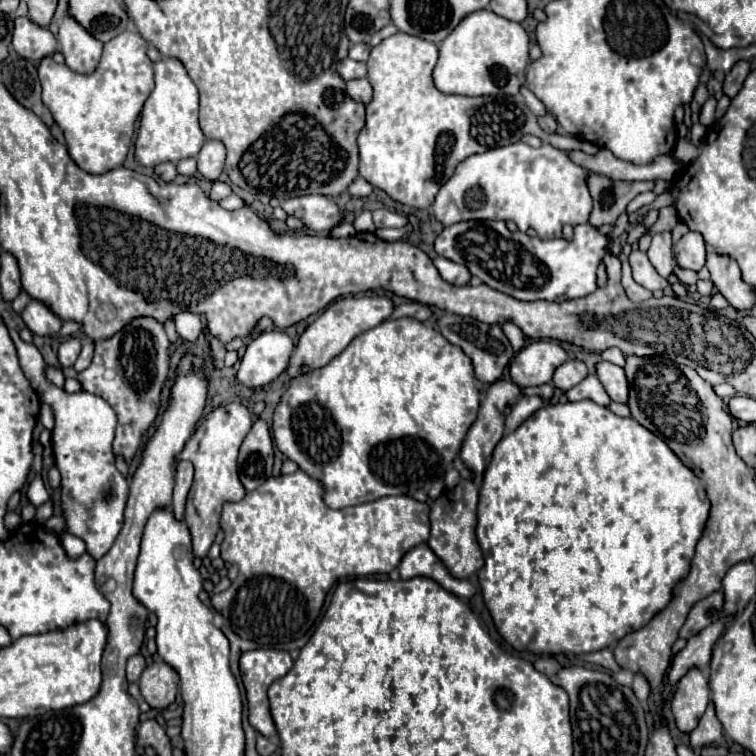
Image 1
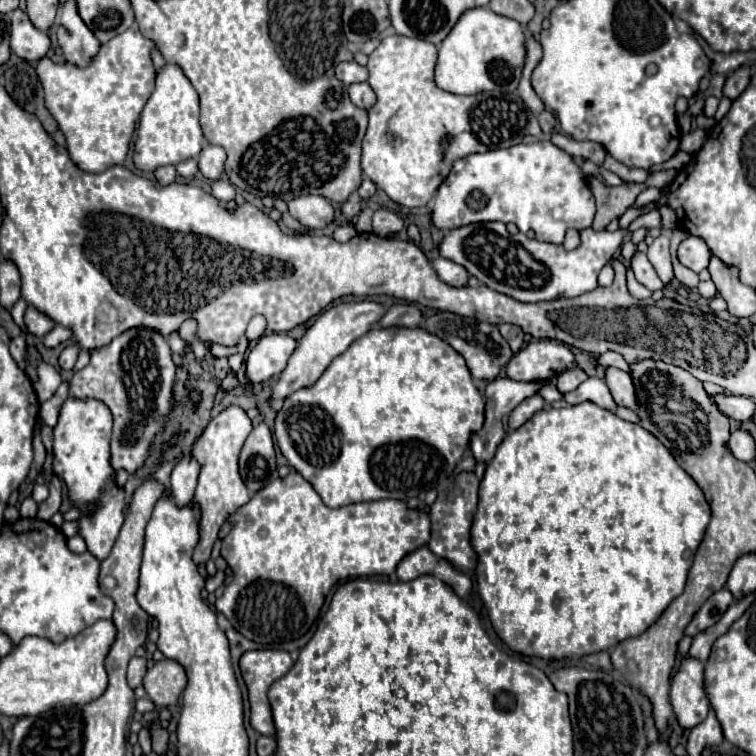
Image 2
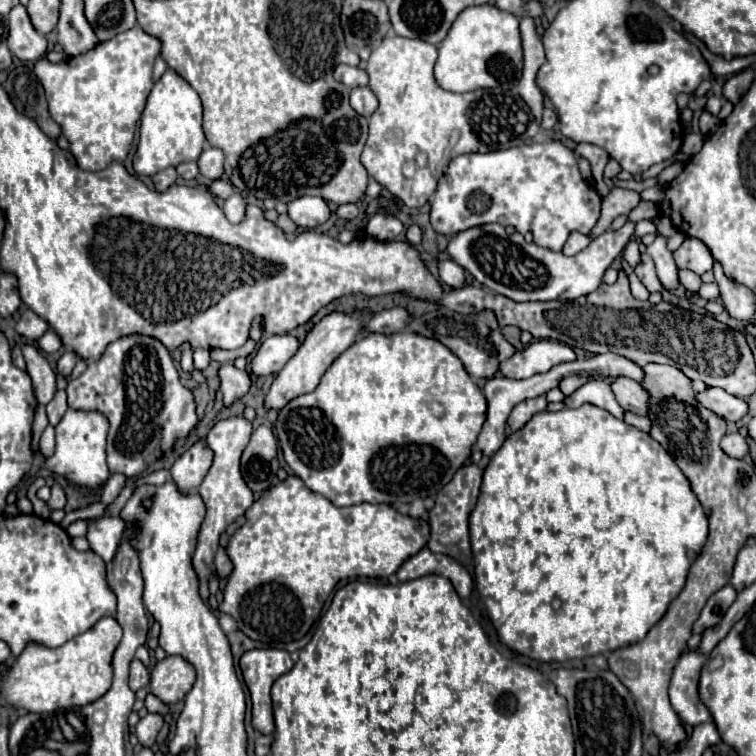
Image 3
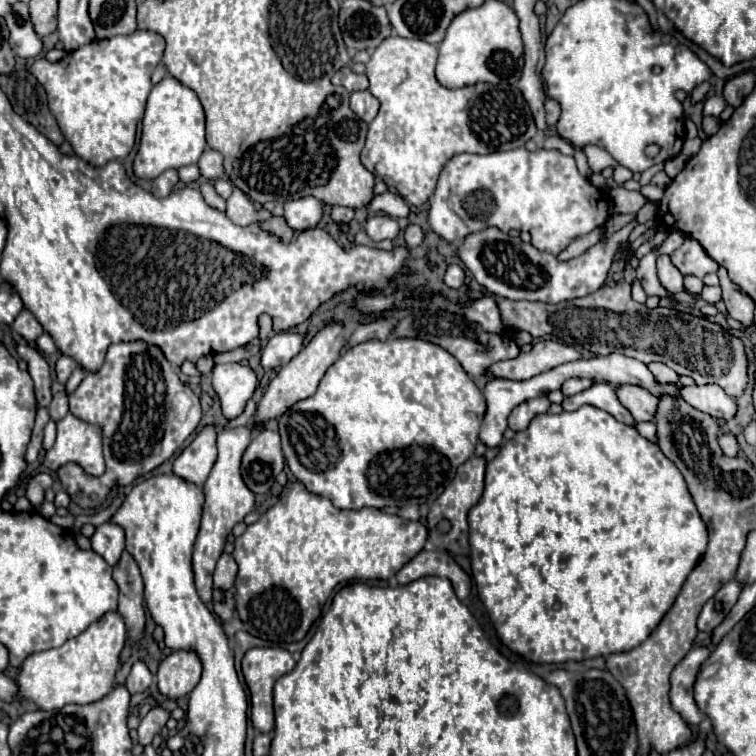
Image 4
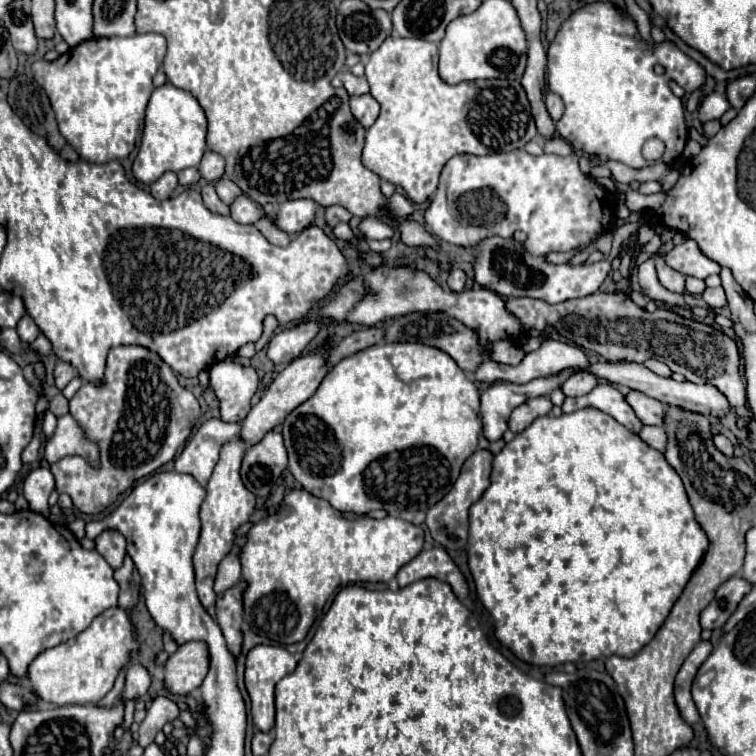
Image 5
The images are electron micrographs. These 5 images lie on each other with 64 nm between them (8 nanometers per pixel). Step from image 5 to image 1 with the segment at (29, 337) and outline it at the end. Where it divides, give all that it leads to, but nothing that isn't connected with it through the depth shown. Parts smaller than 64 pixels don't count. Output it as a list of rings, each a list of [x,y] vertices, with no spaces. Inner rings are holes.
[[[30,300],[30,304],[24,308],[22,320],[24,320],[24,324],[30,328],[30,332],[32,332],[32,334],[38,334],[38,336],[56,334],[56,332],[60,330],[60,324],[62,324],[62,322],[48,310],[46,304],[36,302],[36,300]]]

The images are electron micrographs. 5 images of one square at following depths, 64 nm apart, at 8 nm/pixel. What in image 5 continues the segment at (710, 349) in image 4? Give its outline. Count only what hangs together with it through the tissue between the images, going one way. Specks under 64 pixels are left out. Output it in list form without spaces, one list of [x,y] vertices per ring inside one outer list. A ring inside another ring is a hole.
[[[596,292],[586,298],[566,300],[564,304],[556,306],[534,298],[508,298],[506,306],[522,320],[524,330],[532,336],[538,336],[548,322],[548,328],[552,326],[558,332],[564,332],[568,340],[600,354],[608,362],[644,362],[648,358],[656,358],[668,364],[672,372],[680,372],[694,384],[710,382],[728,398],[730,406],[736,410],[736,426],[740,430],[746,430],[750,426],[744,380],[738,372],[738,346],[726,334],[722,336],[718,328],[700,324],[696,320],[686,320],[662,308],[658,308],[656,312],[646,312],[644,308],[636,306],[626,292]]]

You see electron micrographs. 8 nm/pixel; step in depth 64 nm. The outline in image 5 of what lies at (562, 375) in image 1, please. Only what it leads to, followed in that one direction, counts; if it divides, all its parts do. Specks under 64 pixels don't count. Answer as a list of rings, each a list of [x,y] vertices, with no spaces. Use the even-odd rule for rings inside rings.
[[[576,372],[564,384],[562,392],[566,396],[584,396],[598,386],[598,378],[592,372]]]

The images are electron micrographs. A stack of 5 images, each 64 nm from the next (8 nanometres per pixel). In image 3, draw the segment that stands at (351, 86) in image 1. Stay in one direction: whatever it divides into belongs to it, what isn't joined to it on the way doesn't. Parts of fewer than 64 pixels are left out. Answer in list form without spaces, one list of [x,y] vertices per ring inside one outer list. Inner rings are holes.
[[[354,88],[350,92],[350,106],[364,118],[370,118],[376,108],[378,108],[378,100],[374,96],[374,92],[370,88]]]

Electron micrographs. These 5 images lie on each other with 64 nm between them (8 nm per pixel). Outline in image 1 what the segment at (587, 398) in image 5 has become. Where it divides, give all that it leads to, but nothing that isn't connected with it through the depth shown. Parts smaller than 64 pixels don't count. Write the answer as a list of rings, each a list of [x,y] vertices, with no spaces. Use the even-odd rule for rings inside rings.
[[[586,376],[580,384],[576,384],[572,390],[566,392],[566,398],[570,402],[578,402],[578,400],[592,400],[600,406],[608,406],[610,404],[610,396],[604,390],[604,386],[600,384],[600,380],[596,376]]]

